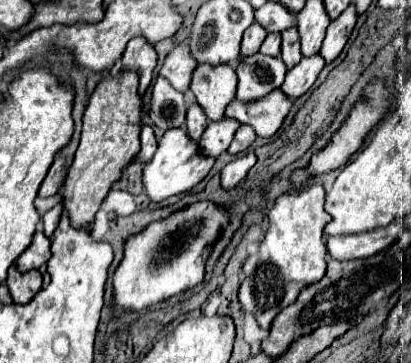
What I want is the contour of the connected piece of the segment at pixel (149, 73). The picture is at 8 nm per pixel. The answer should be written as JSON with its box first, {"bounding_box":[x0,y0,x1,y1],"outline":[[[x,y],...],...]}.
{"bounding_box":[123,37,157,93],"outline":[[[135,37],[127,43],[123,53],[123,69],[139,71],[139,91],[145,93],[153,79],[153,69],[157,65],[157,53],[151,43],[145,43],[143,37]]]}

